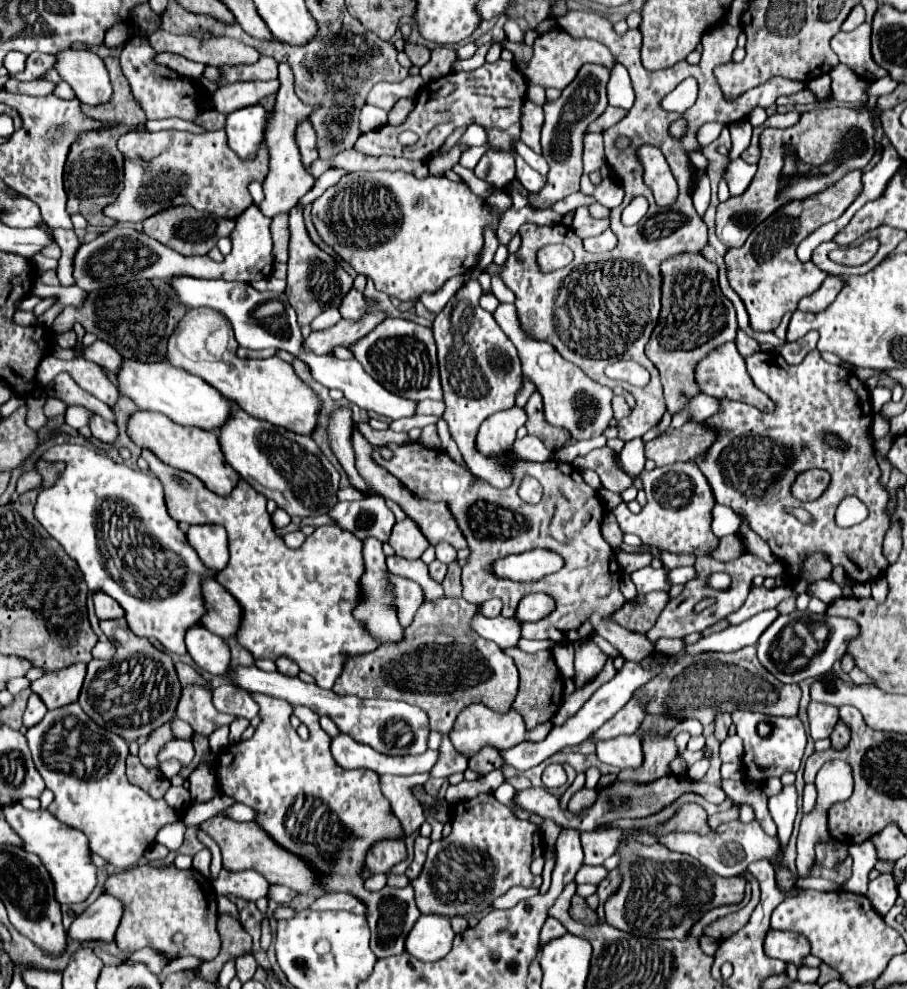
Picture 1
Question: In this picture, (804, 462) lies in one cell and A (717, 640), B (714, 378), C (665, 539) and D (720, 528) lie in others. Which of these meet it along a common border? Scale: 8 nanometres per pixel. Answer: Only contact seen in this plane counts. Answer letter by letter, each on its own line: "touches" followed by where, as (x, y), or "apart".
A: touches (752, 615)
B: touches (756, 387)
C: touches (707, 480)
D: touches (729, 507)

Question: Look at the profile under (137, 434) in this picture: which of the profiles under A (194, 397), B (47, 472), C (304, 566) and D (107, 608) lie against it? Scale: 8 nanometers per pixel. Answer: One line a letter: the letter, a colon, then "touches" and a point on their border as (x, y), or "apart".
A: touches (178, 423)
B: apart
C: touches (191, 474)
D: apart

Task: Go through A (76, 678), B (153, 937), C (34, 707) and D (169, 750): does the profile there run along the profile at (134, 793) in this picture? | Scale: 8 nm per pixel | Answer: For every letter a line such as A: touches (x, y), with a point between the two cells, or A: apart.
A: touches (62, 706)
B: touches (129, 867)
C: touches (39, 721)
D: apart

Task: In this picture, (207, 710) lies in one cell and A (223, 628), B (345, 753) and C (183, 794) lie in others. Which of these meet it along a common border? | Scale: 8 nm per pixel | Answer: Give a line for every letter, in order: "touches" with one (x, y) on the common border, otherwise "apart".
A: apart
B: apart
C: apart

